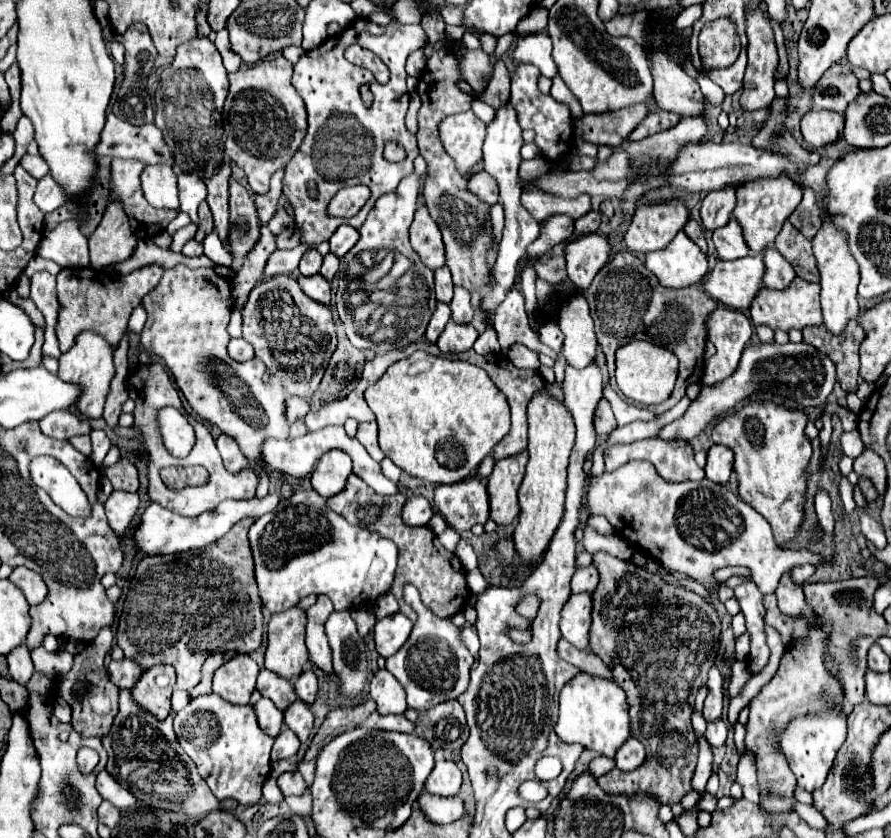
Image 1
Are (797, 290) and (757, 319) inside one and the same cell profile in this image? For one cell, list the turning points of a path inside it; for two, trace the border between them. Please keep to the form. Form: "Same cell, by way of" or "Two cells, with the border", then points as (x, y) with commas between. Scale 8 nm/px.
Same cell, by way of (759, 318)

